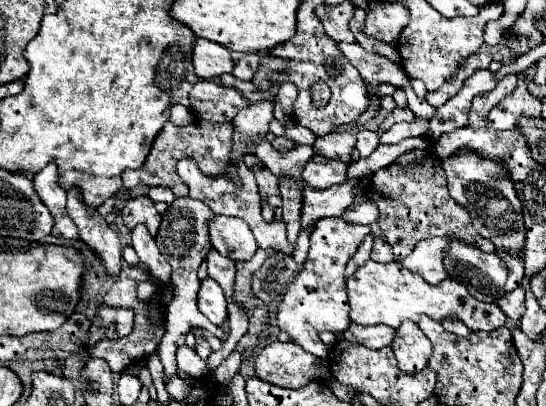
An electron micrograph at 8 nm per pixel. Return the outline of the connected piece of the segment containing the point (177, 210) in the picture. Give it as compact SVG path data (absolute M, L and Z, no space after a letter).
M177 197L169 209L163 213L163 221L157 233L157 247L159 251L163 251L165 259L169 259L169 265L173 267L173 277L171 277L171 285L173 285L173 297L167 305L167 315L165 315L165 327L167 333L157 349L157 355L163 363L165 369L165 381L169 381L171 377L177 375L177 363L175 363L175 353L181 345L185 345L185 335L195 329L207 329L207 331L220 338L225 332L218 326L209 323L203 313L197 309L197 291L199 291L199 277L197 277L197 267L201 265L201 261L205 259L205 255L211 249L209 243L209 231L207 225L209 221L215 217L215 213L201 201L195 201L191 197Z

